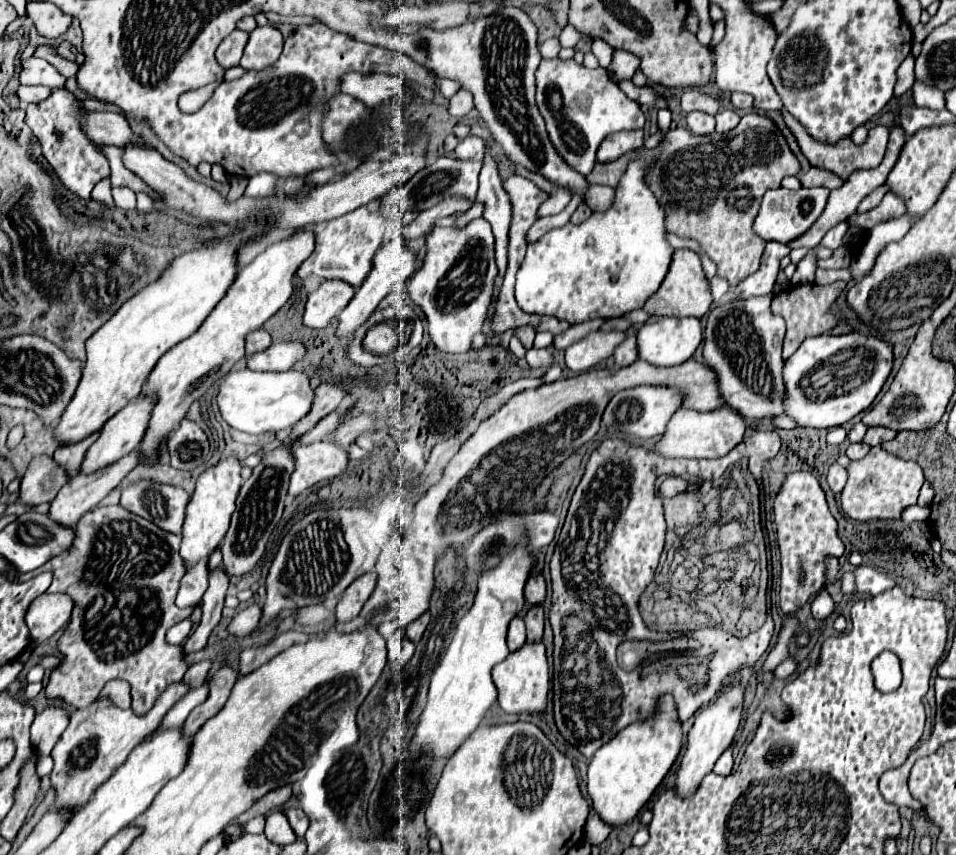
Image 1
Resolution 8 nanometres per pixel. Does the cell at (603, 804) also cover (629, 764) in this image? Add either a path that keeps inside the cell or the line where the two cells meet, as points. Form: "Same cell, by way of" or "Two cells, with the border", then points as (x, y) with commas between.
Same cell, by way of (616, 785)

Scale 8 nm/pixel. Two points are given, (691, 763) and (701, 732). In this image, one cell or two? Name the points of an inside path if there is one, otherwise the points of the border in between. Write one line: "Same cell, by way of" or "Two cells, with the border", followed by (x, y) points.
Same cell, by way of (694, 747)

